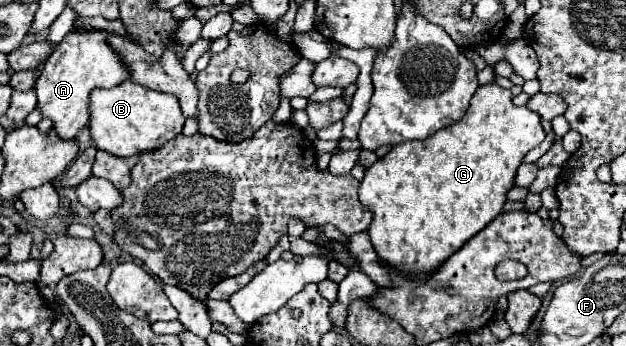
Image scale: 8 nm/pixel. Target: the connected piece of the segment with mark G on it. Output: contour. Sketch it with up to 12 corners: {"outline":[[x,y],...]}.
{"outline":[[486,84],[358,192],[378,260],[426,282],[502,212],[538,114]]}

